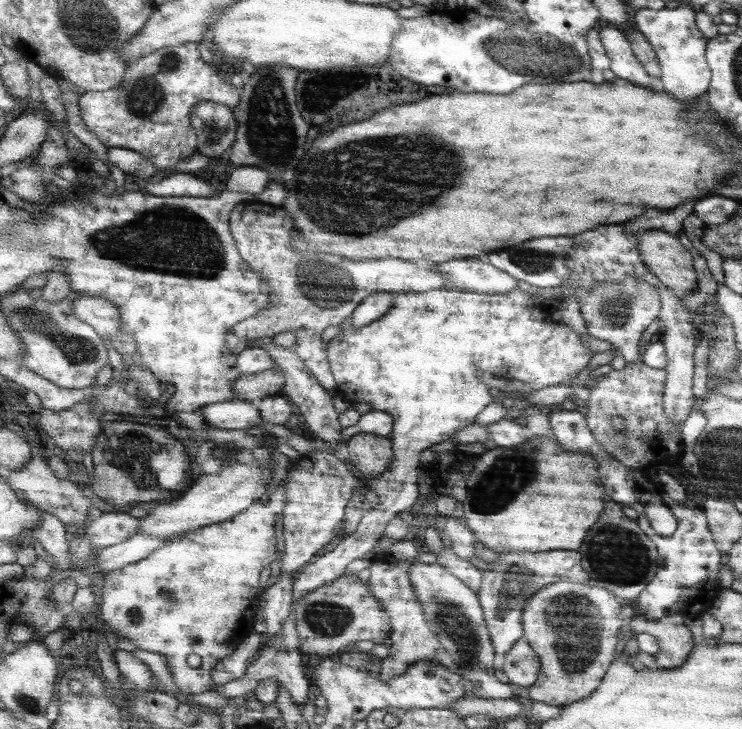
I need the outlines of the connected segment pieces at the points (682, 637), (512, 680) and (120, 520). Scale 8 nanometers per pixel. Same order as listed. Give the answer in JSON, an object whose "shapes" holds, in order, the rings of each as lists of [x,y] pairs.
{"shapes":[[[[674,614],[657,620],[647,620],[643,615],[630,616],[629,626],[634,637],[640,632],[653,636],[658,644],[653,668],[680,666],[691,650],[691,632],[683,623],[683,615]]],[[[521,636],[511,644],[499,667],[509,680],[508,684],[523,692],[537,679],[539,660]]],[[[109,512],[87,524],[81,535],[97,548],[107,548],[130,539],[139,532],[141,518],[130,516],[128,512]]]]}

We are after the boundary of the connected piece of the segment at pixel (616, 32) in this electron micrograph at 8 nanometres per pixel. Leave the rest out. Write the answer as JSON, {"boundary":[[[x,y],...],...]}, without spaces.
{"boundary":[[[606,25],[599,28],[599,39],[605,53],[609,56],[609,70],[617,78],[627,80],[631,84],[639,84],[643,88],[651,88],[645,69],[631,52],[629,41],[620,29]]]}

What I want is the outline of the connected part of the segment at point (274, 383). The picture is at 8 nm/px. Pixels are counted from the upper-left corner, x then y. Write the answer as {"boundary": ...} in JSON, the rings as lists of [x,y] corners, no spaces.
{"boundary":[[[275,369],[260,374],[242,375],[239,380],[235,380],[233,391],[239,400],[249,401],[259,407],[264,398],[279,394],[282,386],[283,377]]]}

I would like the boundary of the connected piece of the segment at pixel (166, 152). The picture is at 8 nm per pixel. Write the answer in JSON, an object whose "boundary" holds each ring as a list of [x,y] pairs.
{"boundary":[[[189,43],[155,50],[130,62],[130,66],[127,66],[126,78],[118,87],[104,92],[83,93],[80,96],[80,108],[87,128],[90,128],[91,132],[95,133],[108,148],[126,148],[143,154],[145,158],[149,158],[149,162],[155,164],[159,176],[179,170],[189,156],[198,153],[199,137],[191,123],[193,106],[209,100],[209,102],[227,104],[229,108],[235,109],[241,102],[242,89],[223,82],[221,76],[203,61],[197,45],[198,43]]]}

